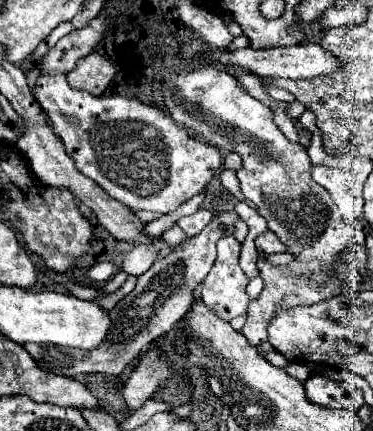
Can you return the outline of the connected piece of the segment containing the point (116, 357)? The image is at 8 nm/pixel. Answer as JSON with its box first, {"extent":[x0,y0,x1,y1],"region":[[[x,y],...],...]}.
{"extent":[30,212,238,378],"region":[[[222,212],[220,216],[212,216],[208,226],[198,236],[188,238],[182,246],[174,248],[174,252],[156,260],[150,266],[150,270],[138,278],[134,290],[110,310],[112,326],[100,346],[92,350],[82,350],[82,348],[60,348],[48,344],[46,352],[44,344],[30,344],[32,358],[38,362],[40,368],[46,368],[46,358],[48,358],[48,372],[70,378],[94,372],[110,376],[122,374],[122,370],[142,352],[142,348],[146,348],[154,338],[172,330],[172,326],[190,310],[198,284],[204,280],[204,276],[210,272],[216,260],[216,242],[224,236],[232,236],[236,220],[238,220],[236,212]]]}

